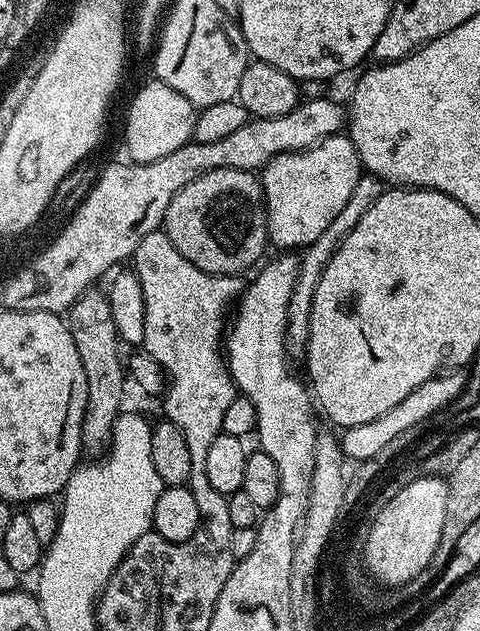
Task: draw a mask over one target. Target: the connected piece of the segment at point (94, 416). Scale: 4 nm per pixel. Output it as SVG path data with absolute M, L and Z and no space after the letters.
M97 290L84 291L67 312L67 322L75 337L75 349L79 349L79 361L83 361L83 369L87 373L87 409L81 445L93 457L100 456L113 442L113 426L123 410L121 402L125 399L125 383L127 384L123 355L121 359L123 347L111 317L109 297L104 290Z

